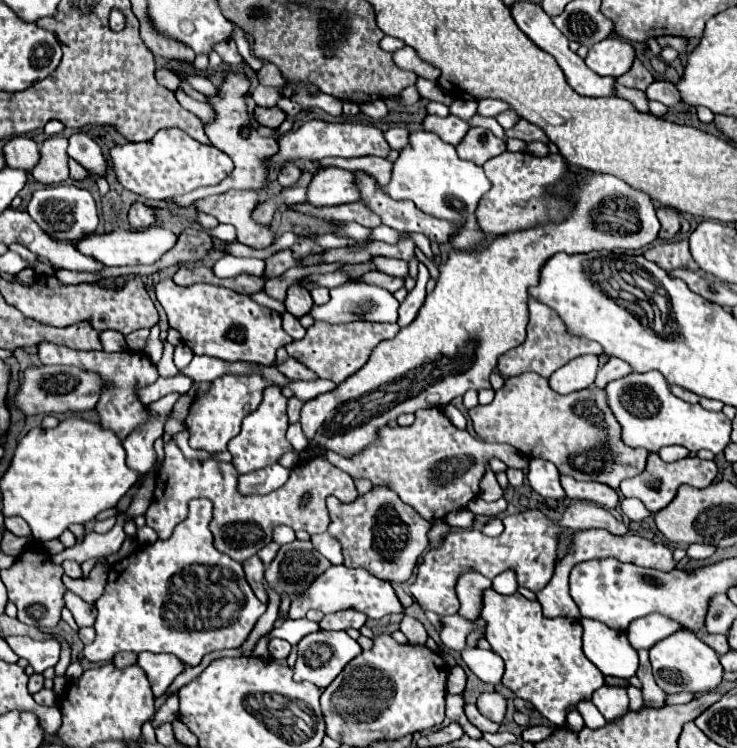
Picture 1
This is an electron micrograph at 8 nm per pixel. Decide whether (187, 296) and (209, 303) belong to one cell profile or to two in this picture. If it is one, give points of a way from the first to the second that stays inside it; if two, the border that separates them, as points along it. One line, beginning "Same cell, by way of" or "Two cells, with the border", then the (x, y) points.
Same cell, by way of (198, 299)

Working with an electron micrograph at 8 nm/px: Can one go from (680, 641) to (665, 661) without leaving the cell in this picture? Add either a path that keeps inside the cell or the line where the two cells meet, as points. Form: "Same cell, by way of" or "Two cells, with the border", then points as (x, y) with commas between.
Same cell, by way of (675, 653)

